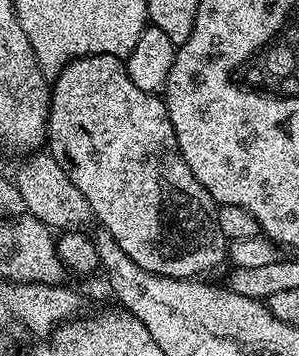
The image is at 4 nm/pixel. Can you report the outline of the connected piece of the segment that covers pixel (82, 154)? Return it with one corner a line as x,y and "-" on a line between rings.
91,54
85,58
73,58
60,69
60,73
55,75
50,86
46,150
54,160
58,160
62,172
66,172
70,180
74,180
74,188
78,188
78,192
86,196
92,209
93,219
97,223
100,221
99,225
102,229
110,232
114,240
118,240
118,248
122,248
122,252
130,256
130,260
134,260
138,268
146,272
154,272
158,276
175,278
178,274
176,266
185,266
188,270
212,270
215,266
223,264
224,257
230,249
230,243
222,236
222,228
218,228
218,216
216,215
218,203
210,196
210,192
206,192
206,188
202,188
202,184
198,184
198,180
194,180
194,172
190,172
190,164
186,164
178,148
178,140
174,136
174,124
170,124
170,116
164,107
163,97
160,94
147,94
142,92
142,88
136,87
134,80
130,80
128,75
125,59
105,54

